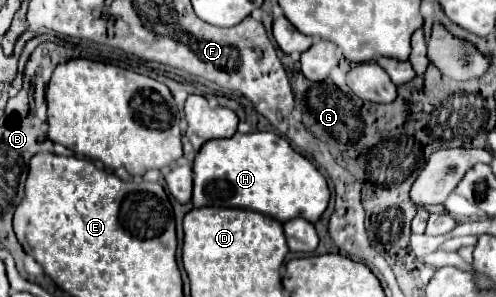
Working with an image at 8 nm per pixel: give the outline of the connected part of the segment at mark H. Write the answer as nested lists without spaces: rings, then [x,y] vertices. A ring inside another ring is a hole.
[[[272,132],[240,134],[232,138],[208,140],[194,158],[194,208],[202,206],[232,206],[248,208],[278,222],[288,222],[296,216],[316,222],[328,206],[330,190],[326,178],[316,166],[298,154],[286,138]]]

